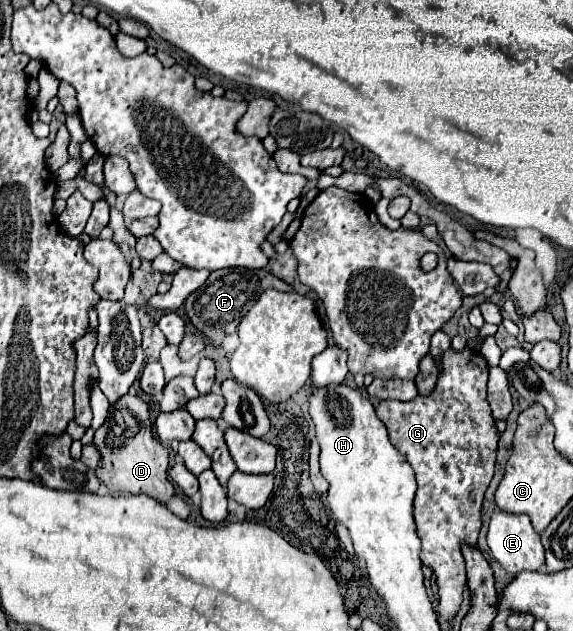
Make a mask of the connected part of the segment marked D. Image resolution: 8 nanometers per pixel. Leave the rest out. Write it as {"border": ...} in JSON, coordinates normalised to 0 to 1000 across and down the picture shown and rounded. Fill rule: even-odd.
{"border":[[[220,624],[195,640],[185,669],[164,688],[164,704],[178,716],[171,758],[188,767],[192,780],[251,780],[272,792],[293,792],[304,783],[304,770],[293,761],[293,713],[269,694],[258,643],[244,628]]]}

